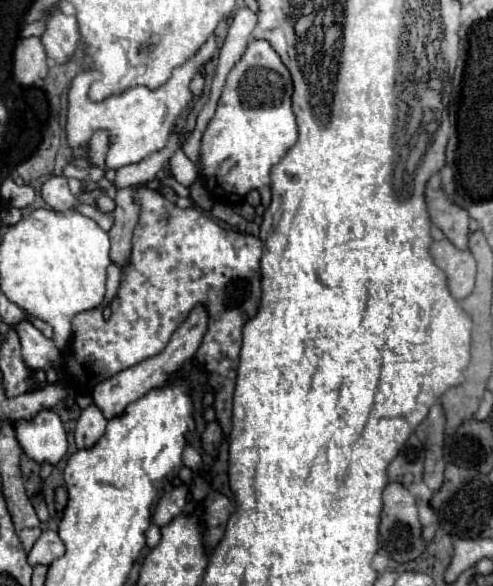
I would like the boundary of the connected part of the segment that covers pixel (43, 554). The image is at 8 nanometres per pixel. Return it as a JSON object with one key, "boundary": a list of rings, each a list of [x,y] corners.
{"boundary":[[[44,531],[40,539],[34,543],[32,551],[28,553],[28,563],[34,565],[50,565],[58,557],[66,553],[66,547],[56,531]]]}

